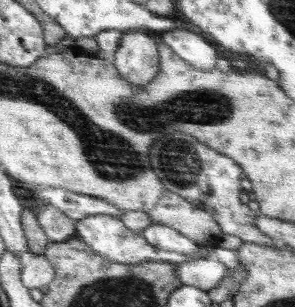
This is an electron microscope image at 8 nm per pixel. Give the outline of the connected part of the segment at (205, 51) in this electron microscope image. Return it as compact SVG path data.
M174 28L160 33L160 38L173 53L185 59L190 66L197 67L198 70L215 68L217 62L214 46L206 42L204 37L186 29Z

